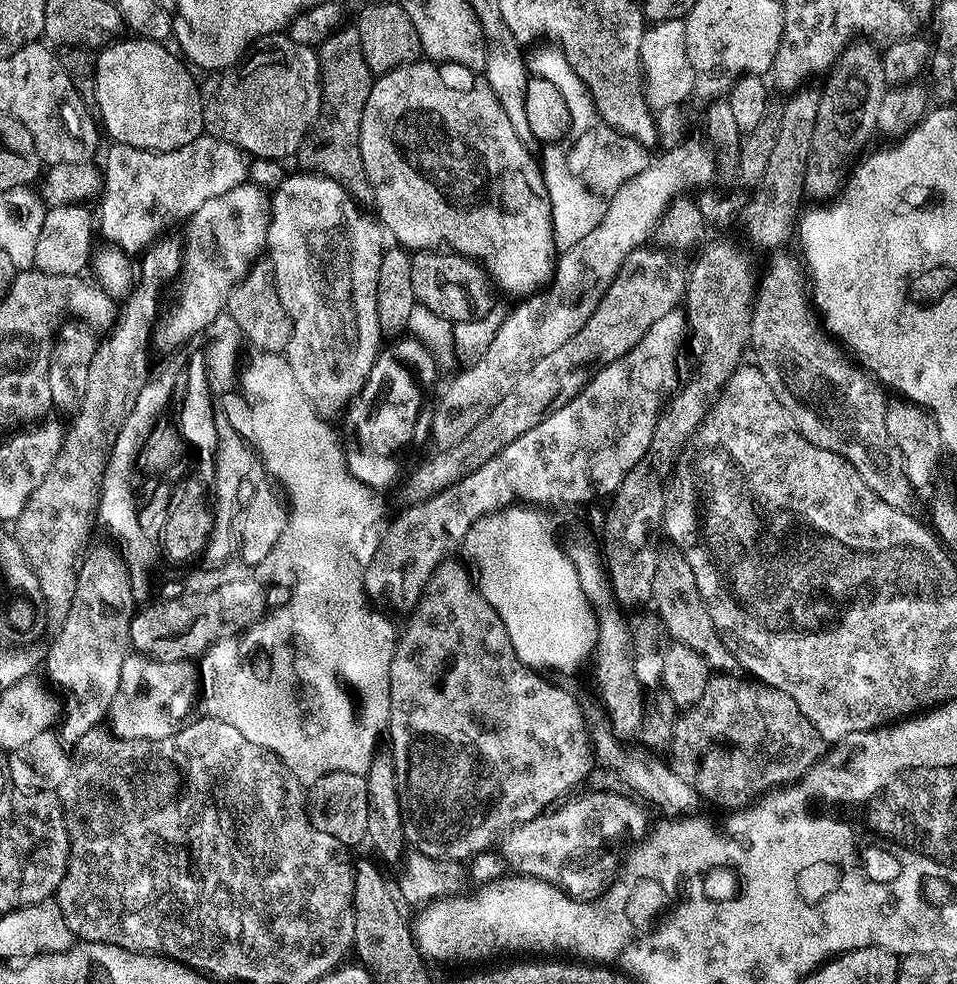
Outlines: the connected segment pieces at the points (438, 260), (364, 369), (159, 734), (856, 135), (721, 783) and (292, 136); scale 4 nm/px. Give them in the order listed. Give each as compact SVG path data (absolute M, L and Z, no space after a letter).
M416 250L411 257L410 282L414 284L417 304L457 324L481 320L493 308L490 277L475 260L448 250Z
M311 170L299 171L294 173L293 176L286 177L276 189L271 189L266 260L272 270L272 277L278 290L278 298L292 323L292 333L286 349L286 359L290 370L294 374L294 382L298 386L300 393L308 400L313 411L325 418L332 418L332 415L340 407L341 411L353 397L361 392L368 382L372 367L376 365L376 357L381 355L382 352L382 348L380 348L382 333L378 322L376 295L378 294L378 266L382 266L382 258L386 247L386 241L384 241L385 233L382 231L381 225L373 217L372 221L366 213L360 212L359 206L356 205L359 204L357 197L353 196L344 185L338 184L325 176L317 176Z
M130 654L124 659L118 690L110 709L110 731L121 740L161 740L184 727L193 715L196 700L198 704L198 672L191 663L183 660L162 662Z
M867 38L853 40L841 52L826 79L824 88L819 89L818 118L812 135L812 152L808 155L808 169L804 174L804 190L809 197L831 197L842 184L840 163L844 156L851 152L863 153L864 143L871 138L872 132L877 131L878 108L886 91L881 49Z
M716 674L711 677L706 686L706 694L702 694L702 698L695 706L687 709L677 719L676 728L672 731L672 742L670 745L670 753L672 752L672 760L670 767L676 771L678 778L682 778L686 783L691 784L700 797L705 801L709 800L712 804L721 804L727 810L743 810L753 803L755 796L763 797L765 794L781 787L796 783L803 780L811 771L815 764L820 763L826 752L825 741L820 739L818 730L814 730L814 726L806 718L806 714L802 714L802 710L798 710L798 702L794 702L794 698L790 698L790 694L779 692L776 688L769 688L767 684L753 682L751 679L743 678L739 680L736 674Z
M273 34L265 39L256 41L254 47L247 54L240 57L236 63L229 65L228 68L221 68L213 71L199 85L200 93L200 113L202 114L202 122L204 123L204 132L209 136L218 138L222 142L230 142L235 148L241 148L249 157L257 156L260 160L280 160L283 156L295 157L300 151L300 146L304 142L305 136L310 131L310 112L308 116L308 107L313 107L314 102L320 99L320 58L315 48L307 48L306 46L298 46L298 42L289 40L287 35Z

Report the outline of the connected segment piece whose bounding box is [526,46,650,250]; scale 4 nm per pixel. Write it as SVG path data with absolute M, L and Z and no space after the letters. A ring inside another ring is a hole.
M536 46L531 49L532 57L527 57L528 71L532 76L546 78L546 82L554 82L558 86L558 94L562 94L562 102L566 102L568 111L568 135L564 137L559 146L552 146L542 156L542 173L544 176L544 189L548 195L548 205L552 211L552 242L557 249L565 250L574 246L576 242L586 237L590 231L603 220L607 212L608 204L615 192L628 180L634 178L640 171L650 163L643 145L629 136L621 134L615 128L609 128L604 119L598 114L598 110L592 104L592 95L587 86L574 74L574 70L566 62L563 52L559 47L540 48Z

